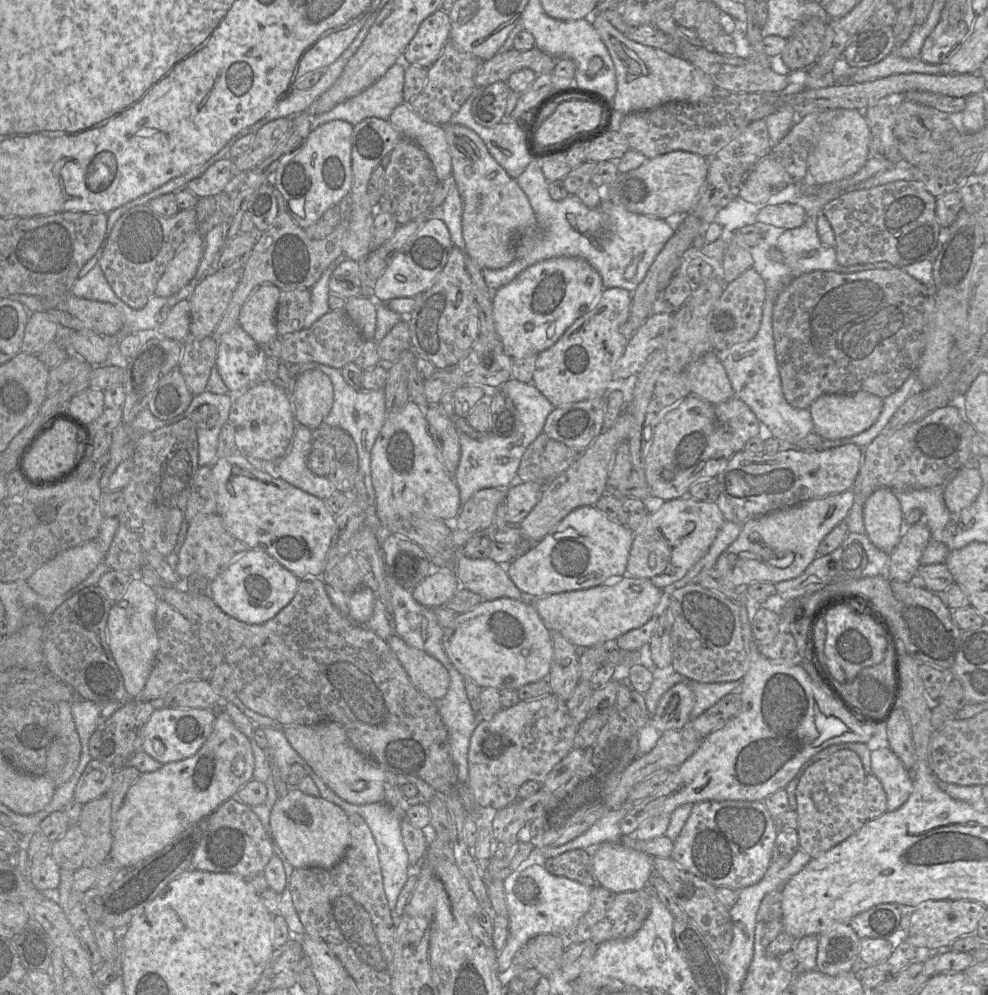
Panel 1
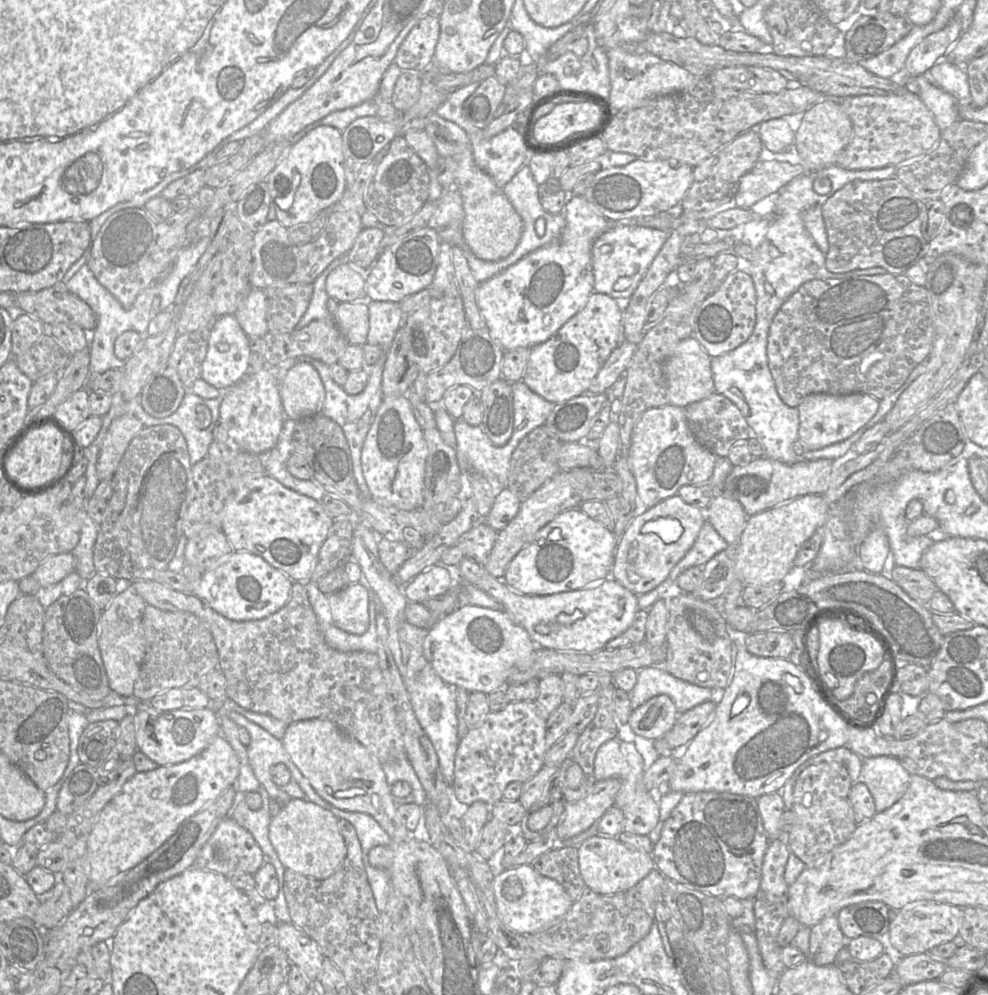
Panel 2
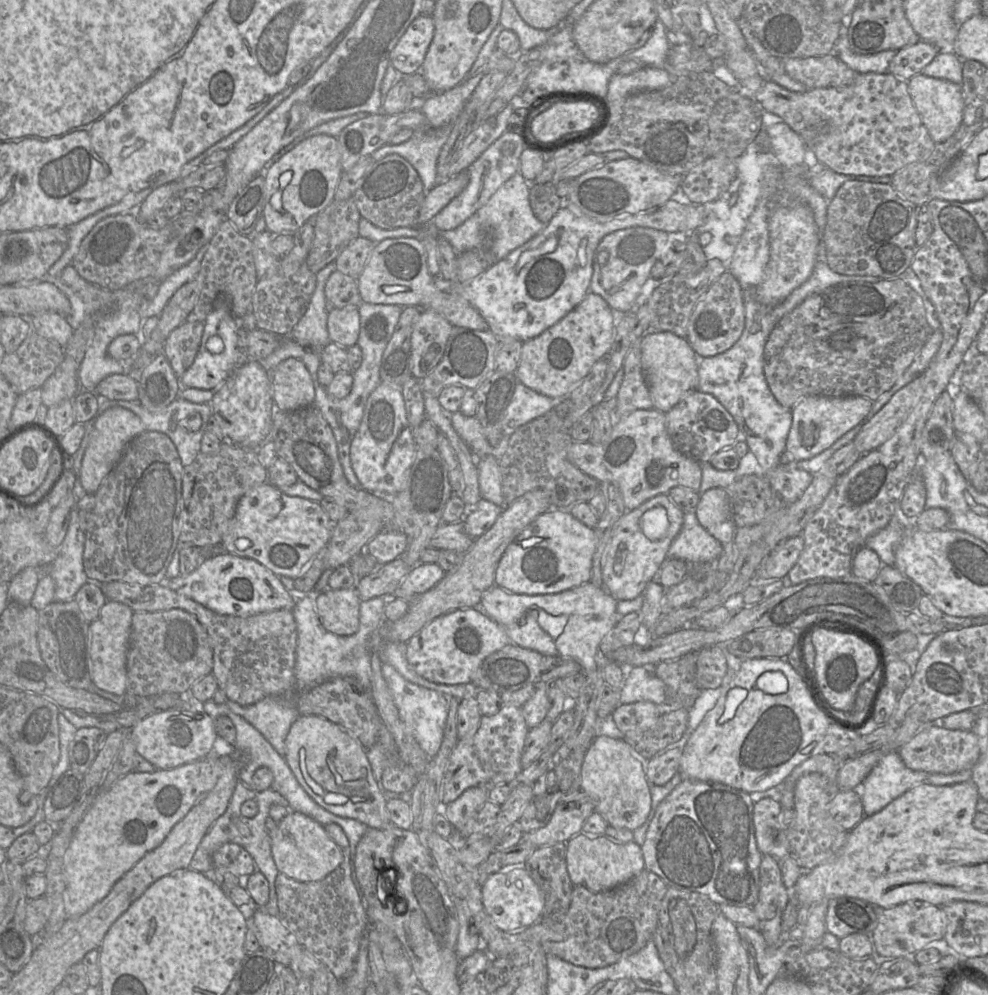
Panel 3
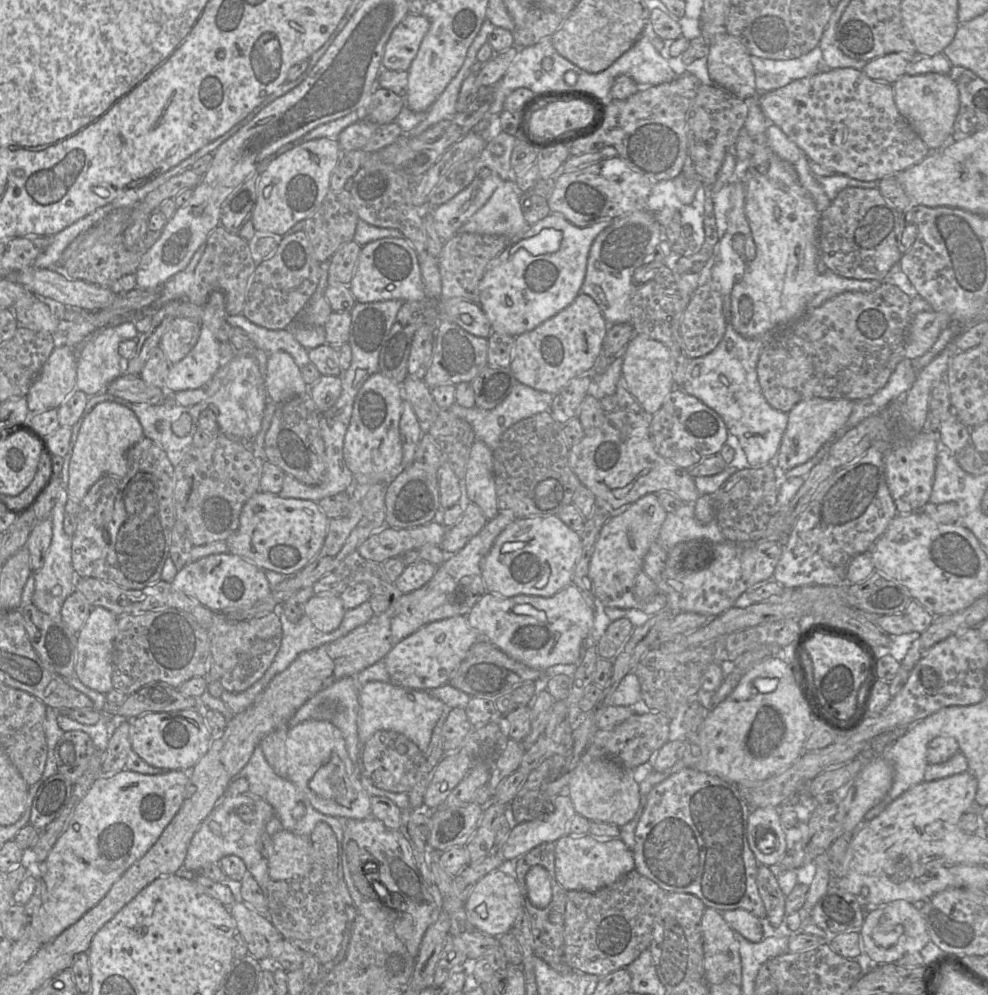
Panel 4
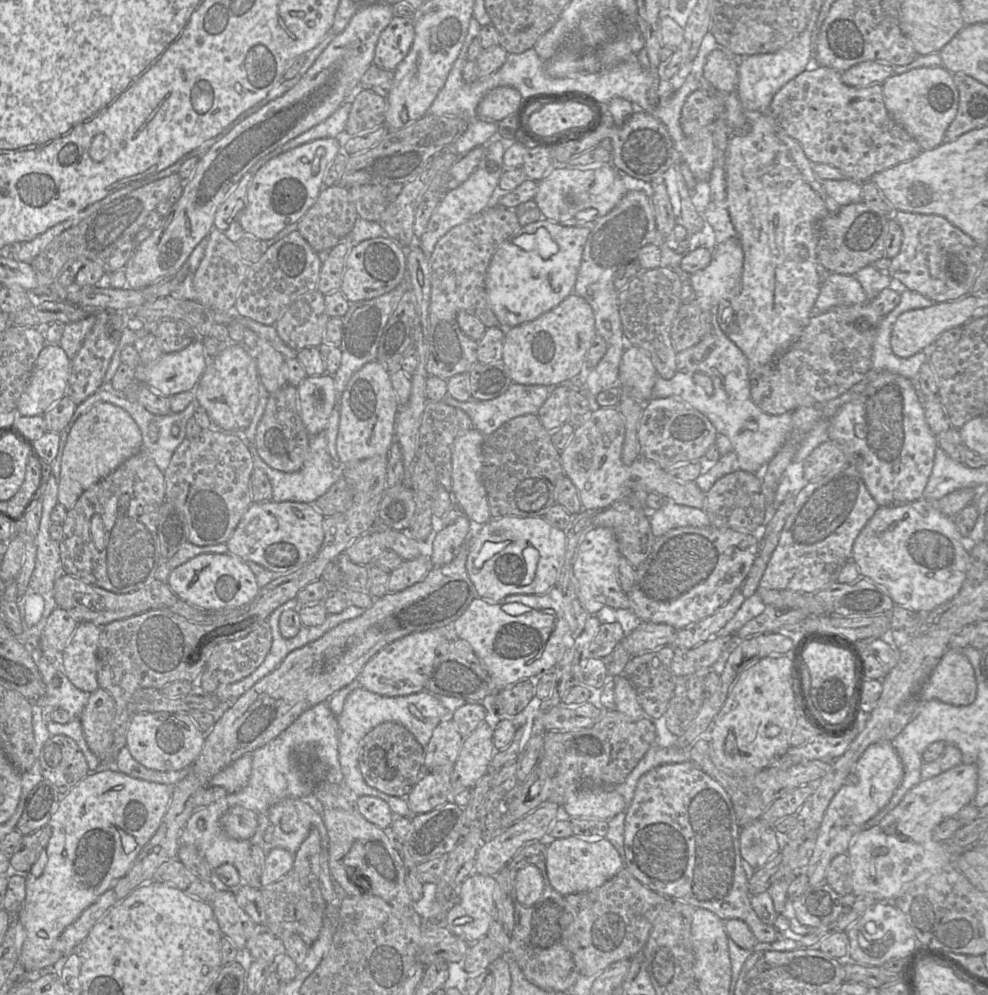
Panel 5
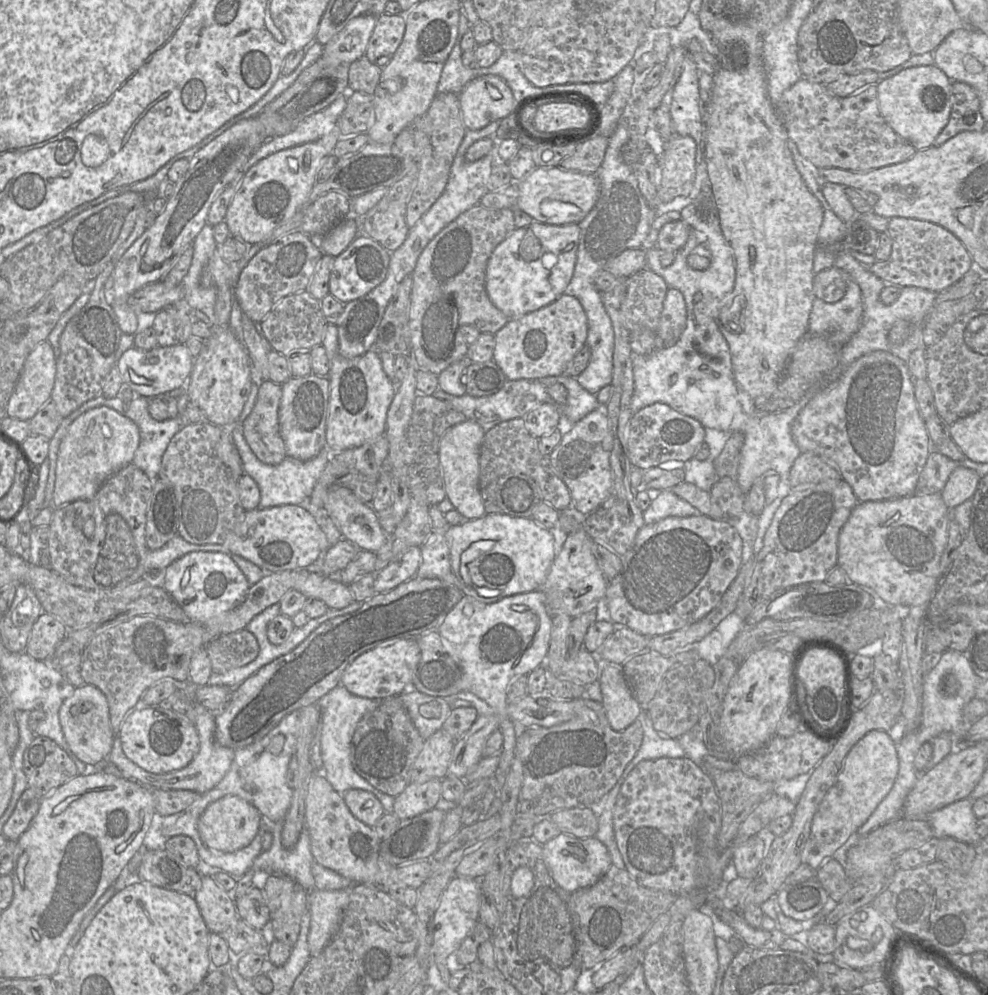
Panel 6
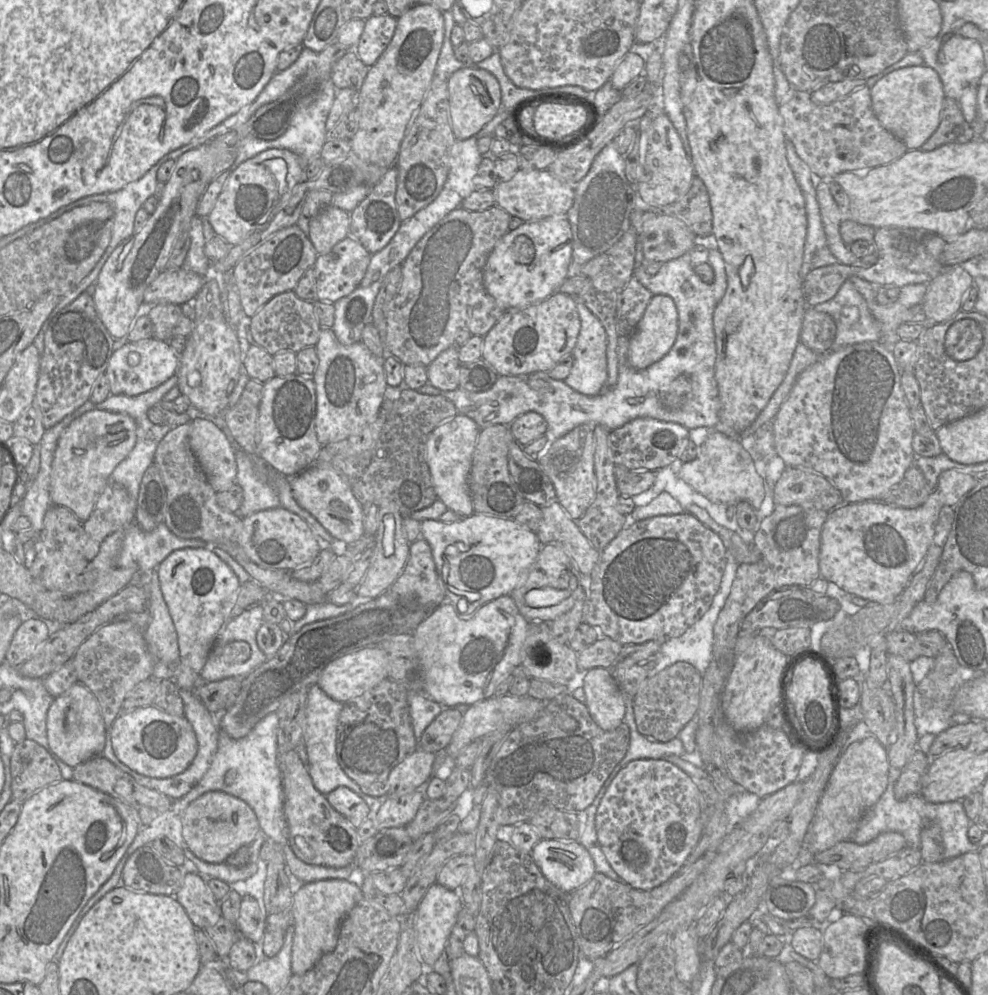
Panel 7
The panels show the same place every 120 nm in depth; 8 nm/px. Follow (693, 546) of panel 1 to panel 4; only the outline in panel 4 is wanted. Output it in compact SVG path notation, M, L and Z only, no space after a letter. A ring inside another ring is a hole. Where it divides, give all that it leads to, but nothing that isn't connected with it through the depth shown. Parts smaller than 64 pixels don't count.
M649 493L604 524L595 542L588 571L594 595L604 607L640 610L640 601L643 600L634 593L635 578L643 571L644 557L651 544L658 541L666 516L667 512L660 505L657 494Z

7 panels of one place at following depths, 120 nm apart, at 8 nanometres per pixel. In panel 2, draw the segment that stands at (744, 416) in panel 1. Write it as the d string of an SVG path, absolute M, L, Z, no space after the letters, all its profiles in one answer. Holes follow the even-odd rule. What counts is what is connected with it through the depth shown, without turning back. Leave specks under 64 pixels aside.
M717 392L684 407L688 426L700 445L717 457L727 457L732 446L754 437L739 409L724 395Z

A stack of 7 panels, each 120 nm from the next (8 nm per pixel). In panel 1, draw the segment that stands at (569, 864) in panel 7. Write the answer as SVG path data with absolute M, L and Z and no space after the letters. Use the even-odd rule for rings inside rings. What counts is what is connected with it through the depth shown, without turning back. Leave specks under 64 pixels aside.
M620 842L603 843L591 855L596 884L615 893L641 890L655 874L651 856Z

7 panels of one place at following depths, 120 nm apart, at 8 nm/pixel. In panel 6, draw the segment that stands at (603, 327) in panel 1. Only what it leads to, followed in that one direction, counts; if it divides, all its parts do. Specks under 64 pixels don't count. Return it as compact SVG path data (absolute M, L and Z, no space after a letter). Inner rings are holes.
M563 293L555 301L538 310L509 319L507 324L494 334L493 361L509 380L538 380L565 375L568 364L586 345L587 335L588 320L583 306L576 297Z

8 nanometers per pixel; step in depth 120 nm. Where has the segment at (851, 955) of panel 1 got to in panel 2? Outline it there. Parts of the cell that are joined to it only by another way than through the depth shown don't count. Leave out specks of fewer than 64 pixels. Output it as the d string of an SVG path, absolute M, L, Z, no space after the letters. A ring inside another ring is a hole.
M836 915L823 918L811 927L808 961L818 966L834 964L836 955L847 939L842 933Z

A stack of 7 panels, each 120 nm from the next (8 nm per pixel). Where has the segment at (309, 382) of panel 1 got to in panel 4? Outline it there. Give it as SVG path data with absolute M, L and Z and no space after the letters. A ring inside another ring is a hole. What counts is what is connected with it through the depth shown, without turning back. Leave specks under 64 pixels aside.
M285 351L268 355L264 382L268 397L277 405L297 396L308 396L309 393L300 368Z

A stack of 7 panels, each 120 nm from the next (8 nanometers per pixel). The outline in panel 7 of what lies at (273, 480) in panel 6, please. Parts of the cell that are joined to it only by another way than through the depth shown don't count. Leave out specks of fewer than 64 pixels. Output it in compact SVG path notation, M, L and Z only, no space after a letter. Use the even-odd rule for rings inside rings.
M233 436L232 439L237 462L235 484L243 490L242 504L233 513L243 519L259 511L280 507L281 503L276 491L257 475L250 455L239 446Z

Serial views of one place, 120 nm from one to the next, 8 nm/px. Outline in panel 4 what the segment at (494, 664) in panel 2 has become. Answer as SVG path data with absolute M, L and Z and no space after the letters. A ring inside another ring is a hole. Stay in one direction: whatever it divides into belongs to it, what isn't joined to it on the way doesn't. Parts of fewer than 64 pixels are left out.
M454 616L429 623L404 638L383 658L391 683L420 691L447 684L470 647L486 641L468 622L466 616Z

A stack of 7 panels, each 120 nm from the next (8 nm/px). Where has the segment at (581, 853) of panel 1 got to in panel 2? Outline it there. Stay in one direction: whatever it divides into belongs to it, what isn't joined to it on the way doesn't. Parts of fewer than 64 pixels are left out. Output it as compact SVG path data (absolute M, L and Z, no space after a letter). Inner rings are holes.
M556 846L531 865L542 876L560 883L573 902L586 887L580 873L578 847Z

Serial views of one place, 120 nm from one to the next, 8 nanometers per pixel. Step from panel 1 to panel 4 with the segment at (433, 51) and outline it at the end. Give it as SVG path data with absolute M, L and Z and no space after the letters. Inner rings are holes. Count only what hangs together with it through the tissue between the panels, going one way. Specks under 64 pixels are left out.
M406 15L392 31L384 48L382 68L408 71L430 27L424 15Z

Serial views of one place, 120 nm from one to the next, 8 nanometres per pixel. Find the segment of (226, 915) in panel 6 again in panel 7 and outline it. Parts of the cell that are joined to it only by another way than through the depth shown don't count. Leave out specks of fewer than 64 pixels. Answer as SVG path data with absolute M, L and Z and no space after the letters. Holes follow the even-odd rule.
M186 873L184 883L174 896L185 909L196 929L205 930L223 918L220 902L199 874Z

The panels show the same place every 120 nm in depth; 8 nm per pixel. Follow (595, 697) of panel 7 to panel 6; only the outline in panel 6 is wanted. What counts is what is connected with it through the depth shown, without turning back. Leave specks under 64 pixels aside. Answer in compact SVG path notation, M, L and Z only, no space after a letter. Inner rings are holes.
M600 660L598 682L602 691L602 705L610 726L615 731L623 731L638 719L642 708L632 694L623 675L621 665Z

